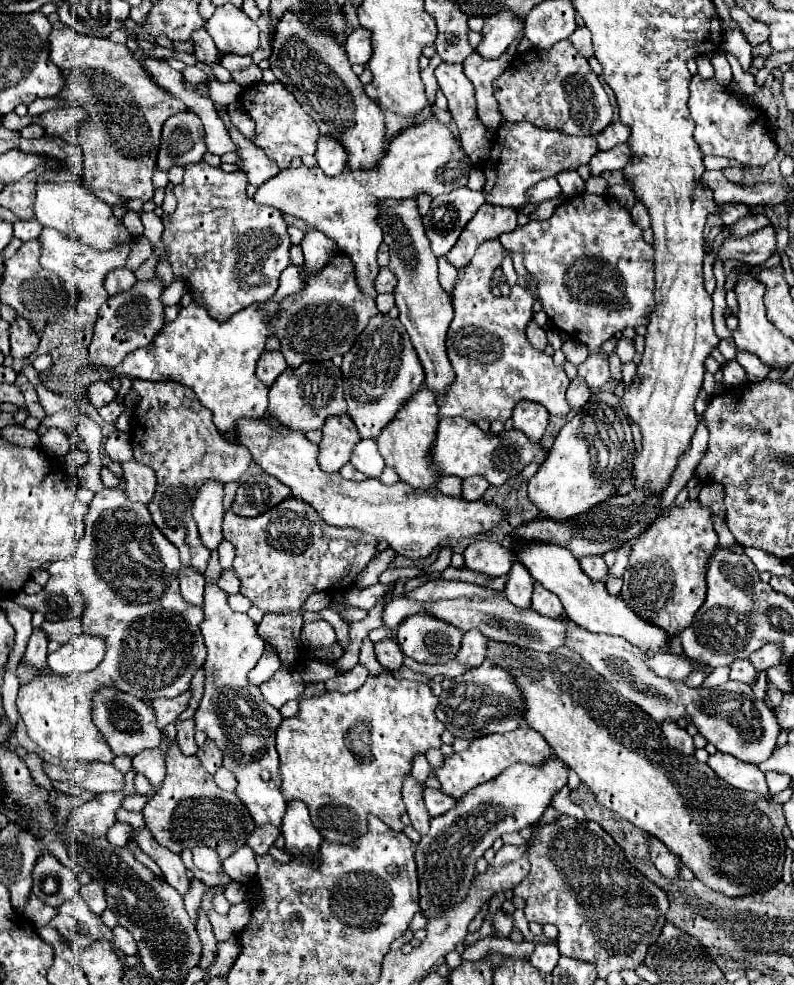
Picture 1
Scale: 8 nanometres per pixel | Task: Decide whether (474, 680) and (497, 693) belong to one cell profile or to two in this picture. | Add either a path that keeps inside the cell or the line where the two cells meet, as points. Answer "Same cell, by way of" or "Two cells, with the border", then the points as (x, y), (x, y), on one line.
Same cell, by way of (488, 680)

